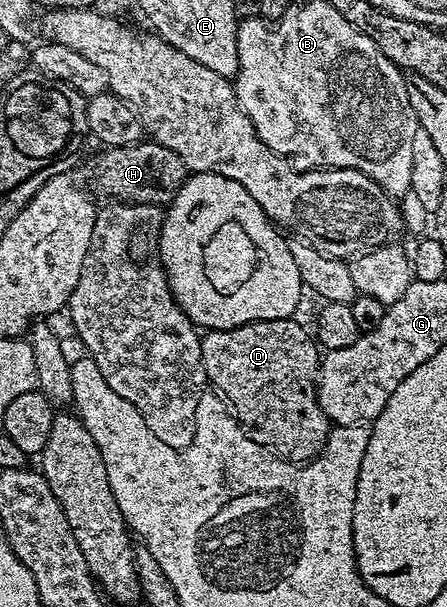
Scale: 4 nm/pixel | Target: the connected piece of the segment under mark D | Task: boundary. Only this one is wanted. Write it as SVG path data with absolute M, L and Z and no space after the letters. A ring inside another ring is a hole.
M286 317L285 319L273 319L272 321L250 321L248 325L239 325L236 329L213 329L202 334L201 355L203 356L203 369L207 373L207 380L225 398L228 406L233 410L235 418L247 432L247 437L253 439L253 443L260 445L262 449L268 450L277 457L292 463L306 463L319 456L325 448L329 422L319 406L317 400L317 374L321 364L321 349L313 340L312 334L307 333L298 325L298 320Z

